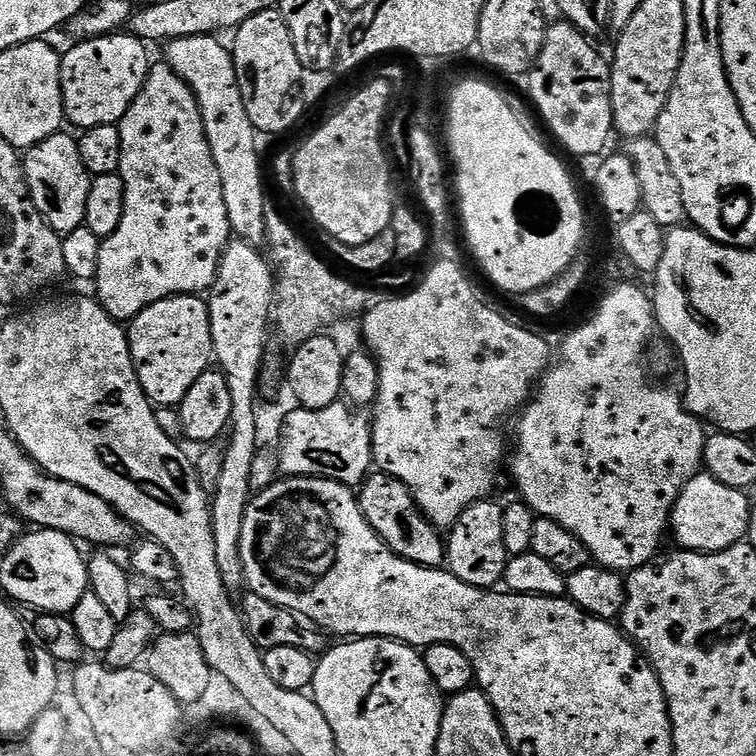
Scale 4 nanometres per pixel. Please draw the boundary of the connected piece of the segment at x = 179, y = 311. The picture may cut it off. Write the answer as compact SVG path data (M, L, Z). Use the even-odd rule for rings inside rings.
M199 295L171 296L154 302L133 318L126 331L140 385L153 405L178 406L186 398L186 390L213 363L208 301Z

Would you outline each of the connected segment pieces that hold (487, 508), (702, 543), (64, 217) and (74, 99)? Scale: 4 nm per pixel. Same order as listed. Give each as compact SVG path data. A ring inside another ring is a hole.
M489 498L468 506L459 516L458 522L452 525L445 547L446 566L450 572L467 585L489 590L503 581L509 557L502 542L503 505L494 501Z
M697 474L693 480L686 482L686 486L680 491L680 496L676 499L670 513L670 532L676 535L676 540L681 549L690 552L721 552L730 546L741 543L748 534L748 500L743 491L730 486L722 486L718 478L707 474Z
M67 131L56 132L52 137L38 142L23 153L24 177L32 195L34 206L48 225L61 234L73 232L86 218L86 198L90 195L93 176L82 164L78 154L77 137L67 136Z
M107 34L81 39L68 53L61 55L61 90L64 118L76 130L119 125L130 110L134 98L142 90L148 77L149 45L131 34Z

